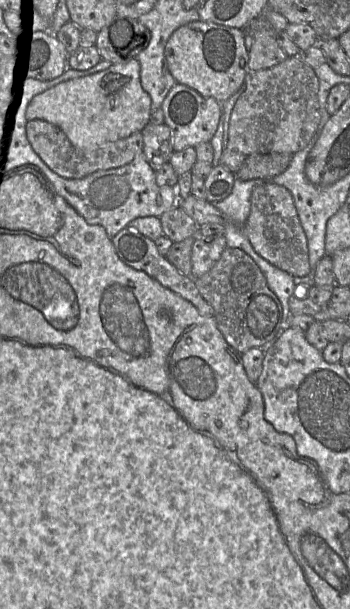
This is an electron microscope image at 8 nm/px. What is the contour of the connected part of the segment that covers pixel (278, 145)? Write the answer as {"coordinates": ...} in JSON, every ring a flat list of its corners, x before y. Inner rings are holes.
{"coordinates":[[288,56,283,62,257,71,249,71,245,78,244,91,231,112,228,127,228,143,223,149,220,164,236,174,243,162,252,154,295,154,304,149,314,137,319,123,319,79,313,68,298,56]]}

